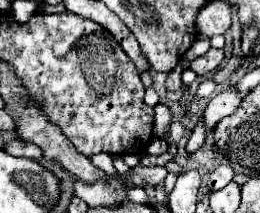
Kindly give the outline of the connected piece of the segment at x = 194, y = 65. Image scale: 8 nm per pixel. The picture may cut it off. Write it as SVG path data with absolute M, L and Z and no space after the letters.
M210 49L206 55L202 57L196 57L192 63L190 63L190 69L196 73L196 75L208 75L212 73L220 61L224 59L224 51L222 49Z

